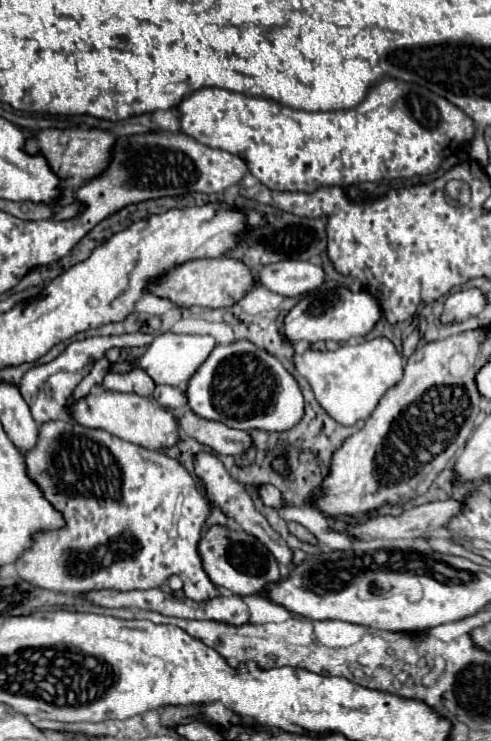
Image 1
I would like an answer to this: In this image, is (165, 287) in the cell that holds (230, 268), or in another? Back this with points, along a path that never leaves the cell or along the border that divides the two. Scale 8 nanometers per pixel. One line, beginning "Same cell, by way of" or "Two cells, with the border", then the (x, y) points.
Same cell, by way of (185, 269)

